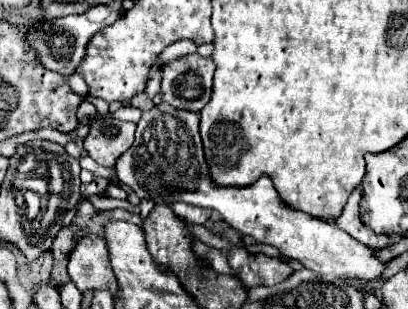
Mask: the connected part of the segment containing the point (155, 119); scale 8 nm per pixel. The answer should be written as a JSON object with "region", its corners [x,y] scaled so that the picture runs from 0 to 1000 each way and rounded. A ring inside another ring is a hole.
{"region":[[[409,330],[350,362],[336,395],[331,460],[292,505],[282,550],[292,589],[316,602],[341,641],[365,641],[380,660],[424,660],[449,647],[473,667],[532,680],[542,706],[596,764],[620,764],[640,790],[664,790],[694,828],[718,835],[782,887],[914,913],[934,900],[944,874],[944,854],[919,828],[919,809],[875,783],[816,718],[797,718],[699,667],[659,570],[640,570],[625,595],[600,608],[527,602],[512,576],[498,505],[483,362],[429,356],[424,343],[409,343]]]}

